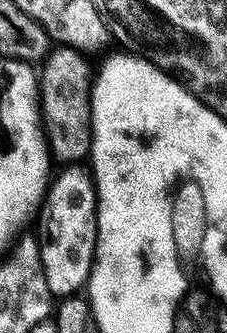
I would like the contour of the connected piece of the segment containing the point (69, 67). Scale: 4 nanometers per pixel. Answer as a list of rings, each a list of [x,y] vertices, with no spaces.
[[[58,44],[51,49],[40,70],[44,83],[44,114],[48,119],[52,152],[62,164],[81,163],[90,153],[90,94],[94,91],[96,77],[95,71],[90,71],[90,62],[91,59],[81,50]]]

